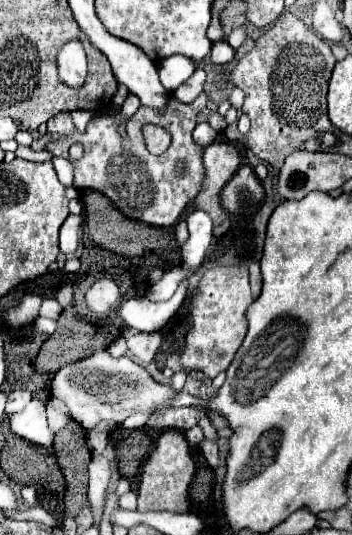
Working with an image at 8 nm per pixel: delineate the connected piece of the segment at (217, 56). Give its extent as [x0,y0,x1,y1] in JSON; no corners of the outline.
[210,42,234,64]

